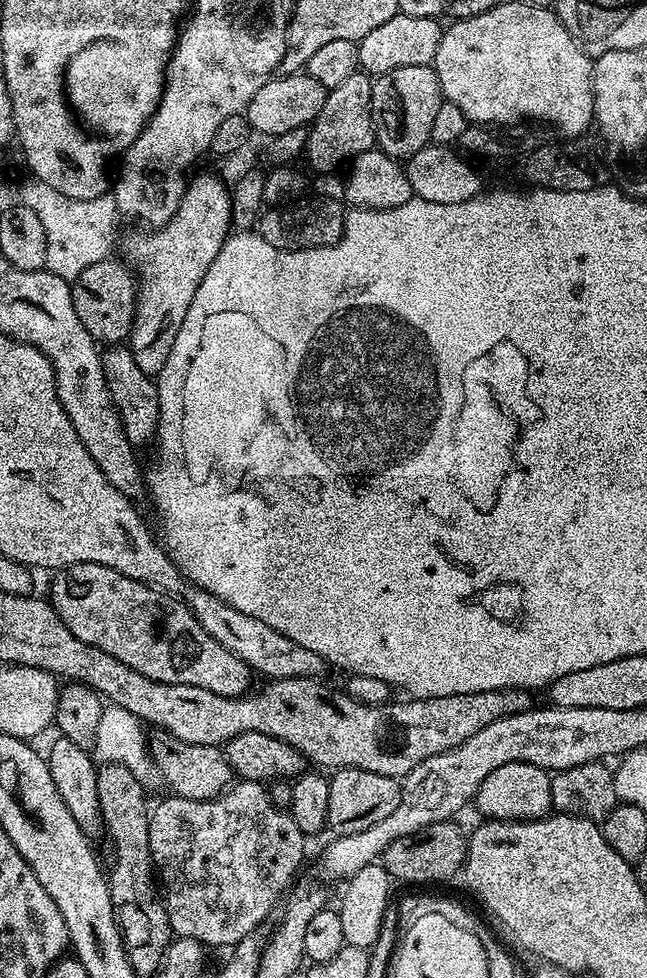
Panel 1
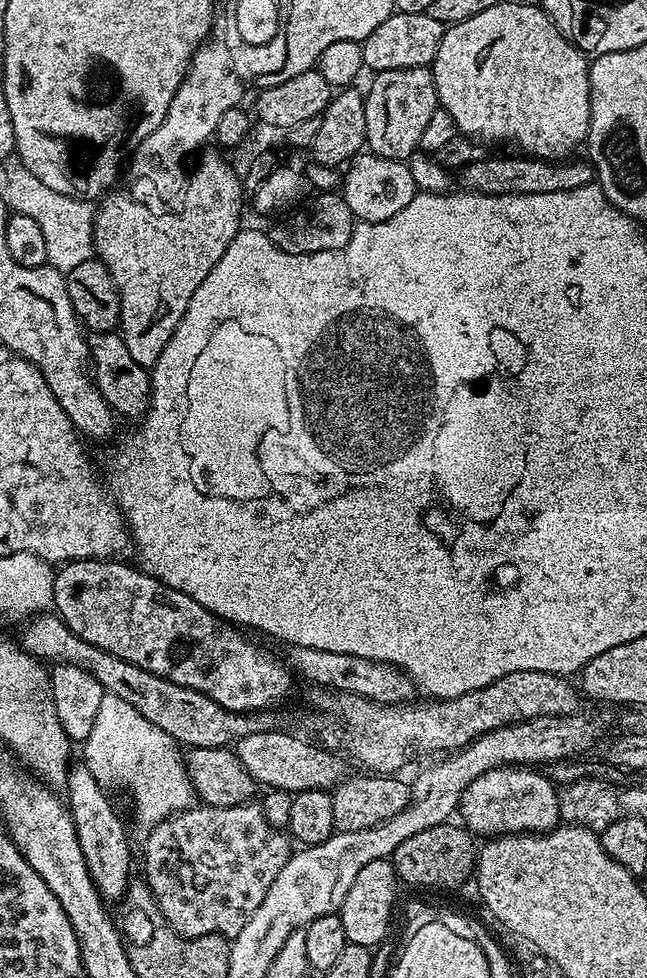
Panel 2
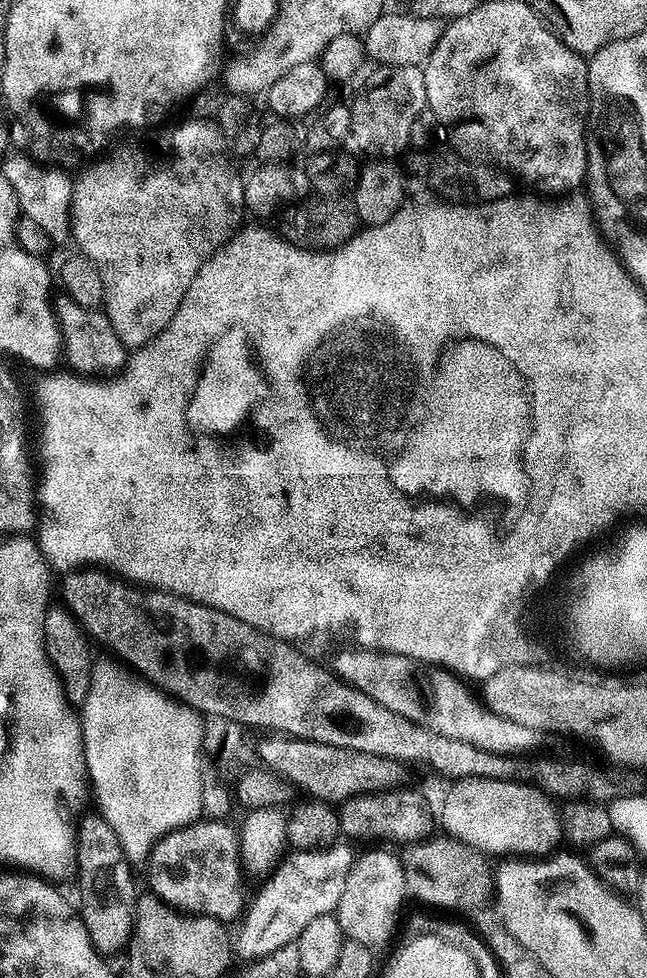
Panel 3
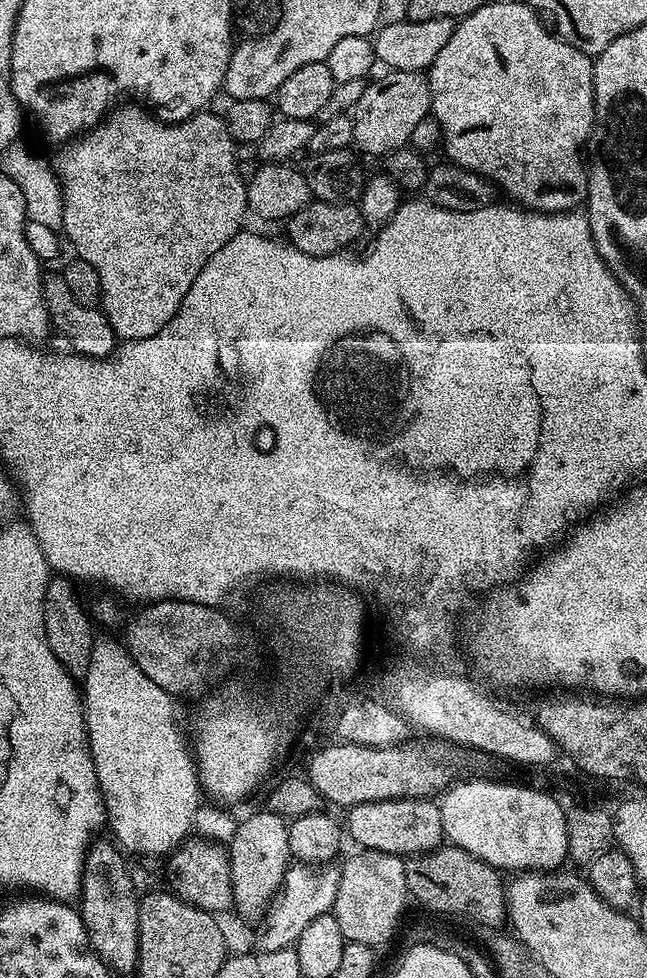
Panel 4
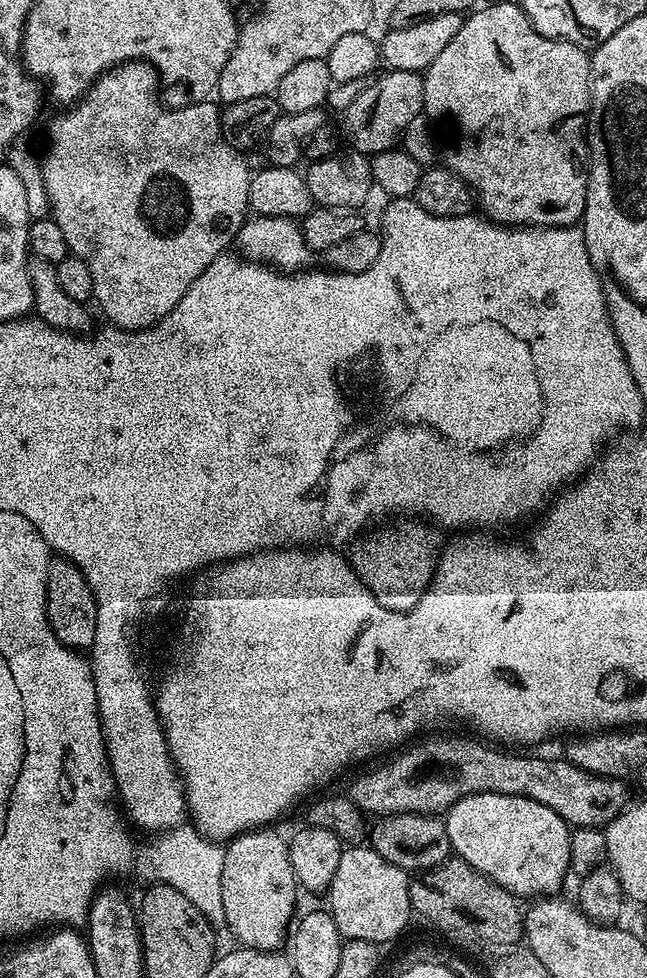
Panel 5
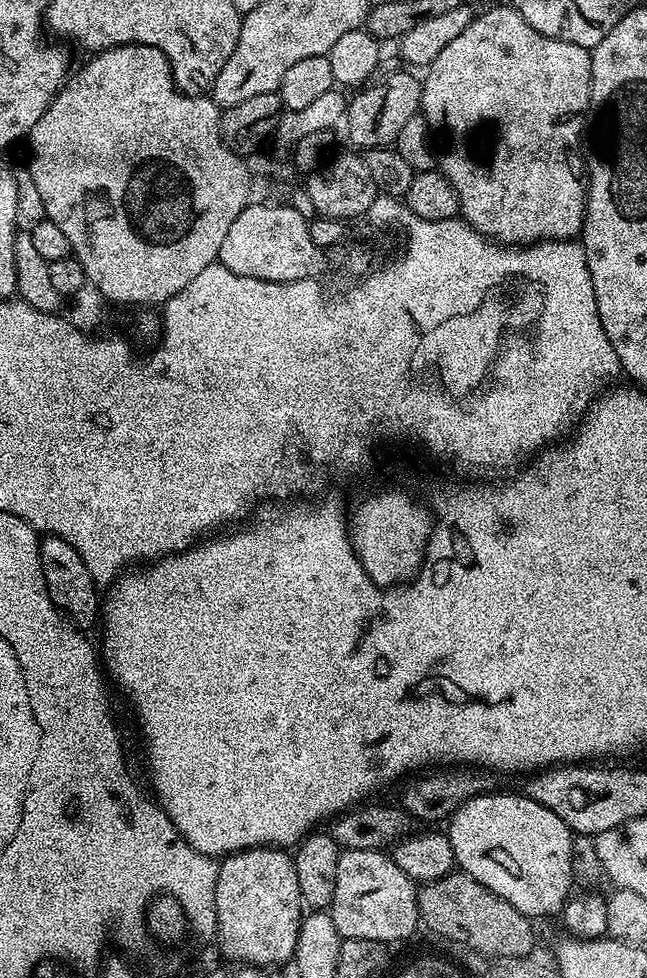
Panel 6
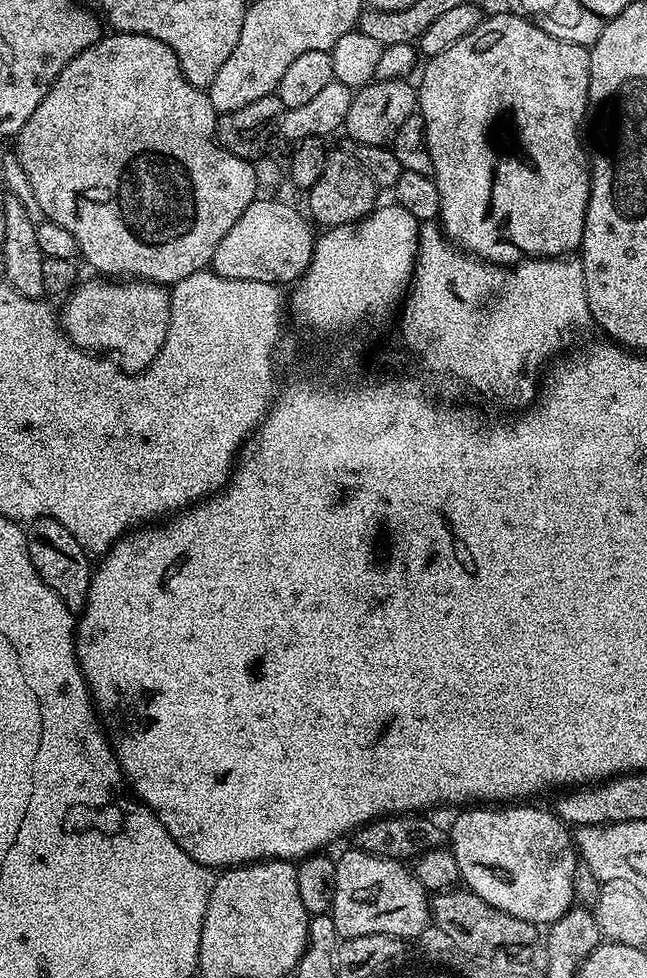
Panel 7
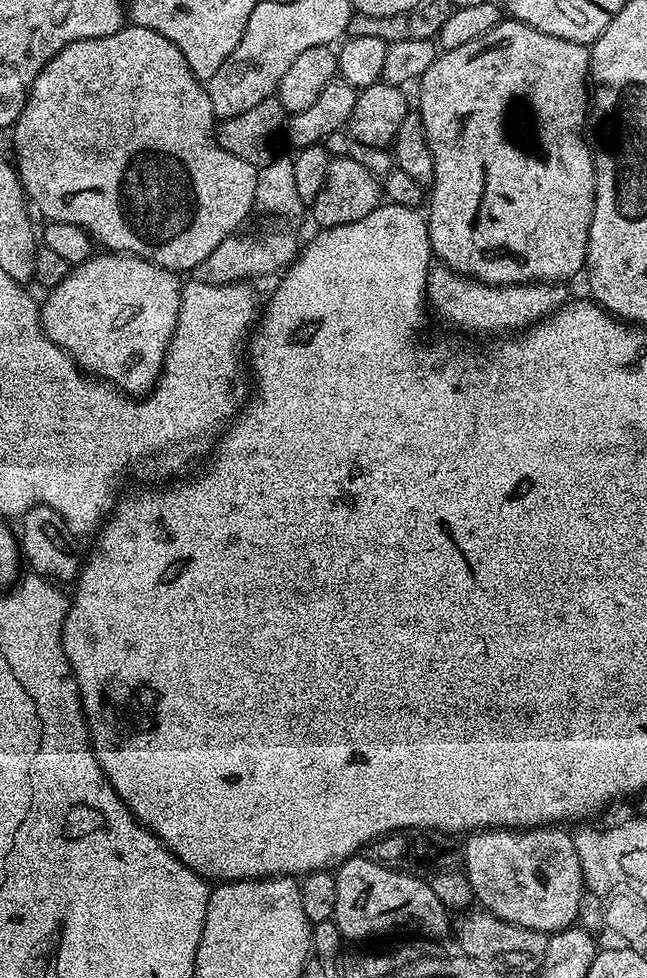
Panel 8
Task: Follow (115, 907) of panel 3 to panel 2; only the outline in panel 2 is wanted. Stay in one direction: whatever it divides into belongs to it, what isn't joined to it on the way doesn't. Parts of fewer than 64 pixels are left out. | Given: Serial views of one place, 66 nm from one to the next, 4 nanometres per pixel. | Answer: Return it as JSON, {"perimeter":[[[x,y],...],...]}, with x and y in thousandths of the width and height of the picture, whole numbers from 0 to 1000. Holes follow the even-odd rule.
{"perimeter":[[[127,779],[113,780],[107,784],[104,806],[105,830],[111,834],[114,849],[121,853],[121,865],[127,865],[127,877],[133,881],[133,890],[156,920],[184,922],[201,903],[198,887],[204,883],[204,871],[198,868],[198,853],[184,834],[173,827],[172,820],[167,819],[168,811],[155,805],[145,791],[139,791],[139,787]]]}

